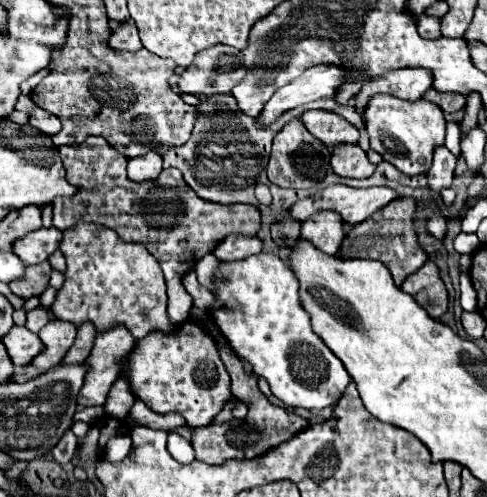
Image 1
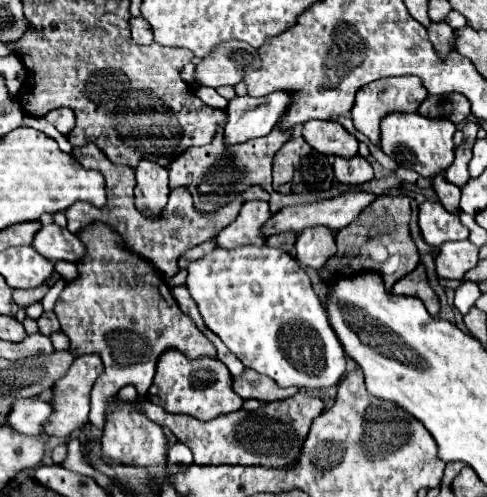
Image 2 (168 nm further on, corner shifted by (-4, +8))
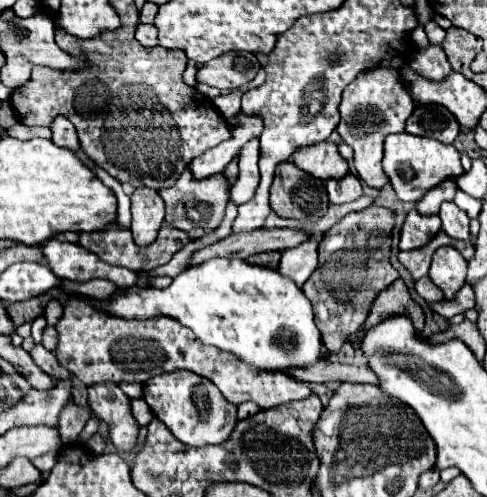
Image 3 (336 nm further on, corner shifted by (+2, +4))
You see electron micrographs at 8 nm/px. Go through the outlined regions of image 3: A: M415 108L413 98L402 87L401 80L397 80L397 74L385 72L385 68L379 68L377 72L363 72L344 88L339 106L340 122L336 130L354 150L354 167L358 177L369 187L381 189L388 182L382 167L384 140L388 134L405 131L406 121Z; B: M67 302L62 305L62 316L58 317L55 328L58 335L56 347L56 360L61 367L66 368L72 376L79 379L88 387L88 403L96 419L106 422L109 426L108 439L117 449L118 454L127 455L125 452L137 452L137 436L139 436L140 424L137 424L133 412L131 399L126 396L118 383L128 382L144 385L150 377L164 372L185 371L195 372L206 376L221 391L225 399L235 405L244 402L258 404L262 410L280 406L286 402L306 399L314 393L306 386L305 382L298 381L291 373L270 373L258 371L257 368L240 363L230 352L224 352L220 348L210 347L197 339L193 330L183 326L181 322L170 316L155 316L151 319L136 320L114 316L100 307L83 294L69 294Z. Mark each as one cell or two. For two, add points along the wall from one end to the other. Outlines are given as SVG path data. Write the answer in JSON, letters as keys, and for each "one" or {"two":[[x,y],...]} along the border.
{"A":"one","B":{"two":[[117,383],[103,382],[88,387]]}}

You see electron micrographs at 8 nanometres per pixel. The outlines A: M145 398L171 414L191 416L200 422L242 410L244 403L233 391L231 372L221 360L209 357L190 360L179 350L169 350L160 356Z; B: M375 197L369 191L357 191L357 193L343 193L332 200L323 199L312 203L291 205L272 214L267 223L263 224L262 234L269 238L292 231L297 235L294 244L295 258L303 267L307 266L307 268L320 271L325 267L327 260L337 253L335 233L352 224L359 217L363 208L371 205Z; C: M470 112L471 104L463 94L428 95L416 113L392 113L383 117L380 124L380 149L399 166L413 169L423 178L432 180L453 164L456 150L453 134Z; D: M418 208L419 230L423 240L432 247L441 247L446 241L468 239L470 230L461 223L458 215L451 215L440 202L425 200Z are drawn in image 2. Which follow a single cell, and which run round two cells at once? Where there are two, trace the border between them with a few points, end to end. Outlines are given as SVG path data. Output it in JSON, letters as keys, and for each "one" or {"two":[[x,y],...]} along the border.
{"A":"one","B":{"two":[[334,233],[328,227],[320,225],[307,227],[297,235]]},"C":{"two":[[416,113],[433,119],[446,118],[457,125]]},"D":"one"}

